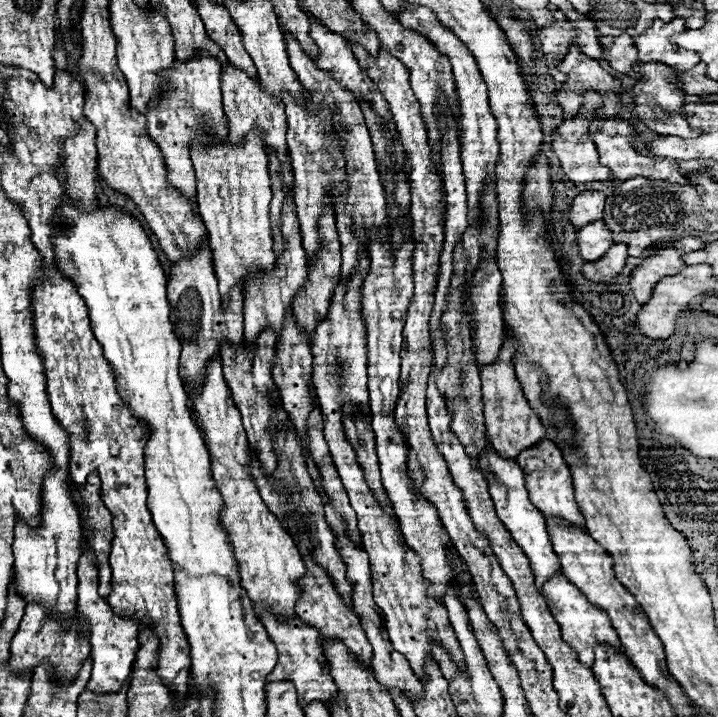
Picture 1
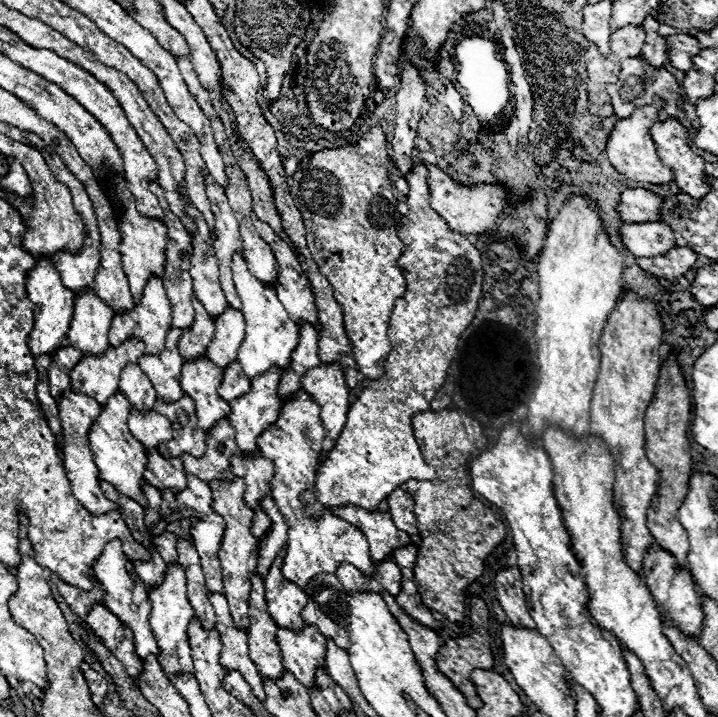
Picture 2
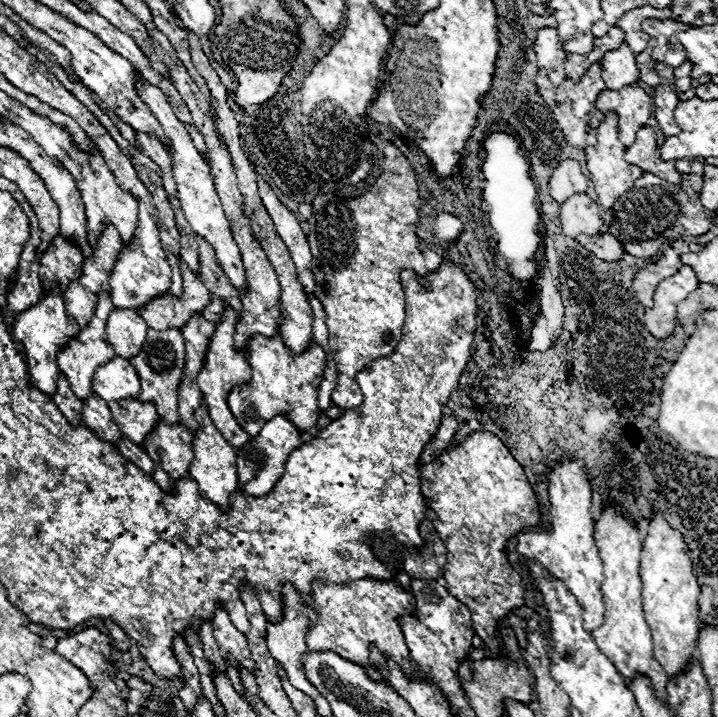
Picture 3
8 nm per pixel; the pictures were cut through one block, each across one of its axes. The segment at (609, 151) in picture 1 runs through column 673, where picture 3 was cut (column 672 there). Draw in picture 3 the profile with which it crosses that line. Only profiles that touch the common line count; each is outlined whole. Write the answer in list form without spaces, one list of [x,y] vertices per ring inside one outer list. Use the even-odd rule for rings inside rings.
[[[642,126],[638,130],[636,142],[626,148],[626,160],[640,166],[644,172],[652,172],[664,180],[680,184],[680,172],[676,170],[676,164],[660,160],[656,132],[650,126]]]

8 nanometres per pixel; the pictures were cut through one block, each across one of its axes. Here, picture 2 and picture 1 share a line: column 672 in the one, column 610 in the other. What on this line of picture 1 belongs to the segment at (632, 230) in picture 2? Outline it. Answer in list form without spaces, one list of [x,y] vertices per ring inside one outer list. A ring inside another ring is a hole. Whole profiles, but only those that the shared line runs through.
[[[596,220],[592,224],[582,226],[576,232],[576,242],[580,246],[580,258],[582,260],[596,260],[602,258],[602,254],[612,246],[612,236],[602,220]]]

